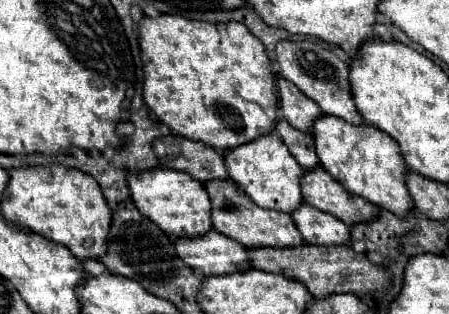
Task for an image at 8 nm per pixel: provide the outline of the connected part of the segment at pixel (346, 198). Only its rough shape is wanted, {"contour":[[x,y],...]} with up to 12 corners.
{"contour":[[323,168],[305,170],[307,204],[345,224],[379,216],[379,208],[347,192]]}

